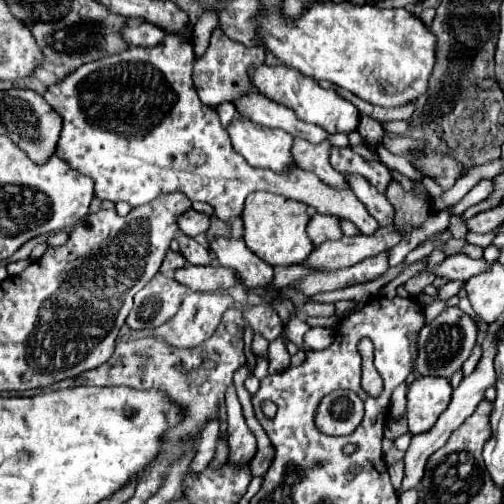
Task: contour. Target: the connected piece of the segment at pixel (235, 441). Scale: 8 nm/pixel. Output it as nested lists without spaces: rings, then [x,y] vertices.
[[[235,387],[227,389],[227,443],[229,443],[229,457],[231,465],[247,465],[257,447],[255,447],[255,435],[249,431],[245,417],[241,413],[241,403],[237,399]]]

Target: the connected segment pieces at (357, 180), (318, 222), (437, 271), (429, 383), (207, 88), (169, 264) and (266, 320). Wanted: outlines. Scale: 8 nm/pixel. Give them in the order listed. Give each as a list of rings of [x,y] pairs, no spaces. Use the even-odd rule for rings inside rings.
[[[347,177],[347,181],[351,181],[351,191],[359,197],[359,201],[365,205],[369,215],[375,217],[379,225],[393,223],[395,211],[383,193],[379,193],[375,187],[367,185],[367,181],[363,181],[363,177]]]
[[[315,213],[307,225],[307,235],[309,235],[313,247],[319,247],[321,243],[331,241],[331,239],[341,239],[343,233],[339,229],[339,217]]]
[[[453,255],[453,257],[447,257],[441,265],[437,265],[433,269],[433,275],[447,279],[447,281],[467,281],[469,277],[473,277],[475,273],[481,273],[487,267],[489,267],[489,263],[485,259],[471,259],[467,255]]]
[[[417,377],[407,391],[407,425],[413,435],[431,429],[451,401],[451,385],[445,377]]]
[[[221,27],[213,29],[207,51],[203,53],[203,57],[195,59],[195,65],[193,65],[193,83],[195,83],[199,99],[205,105],[219,105],[223,101],[235,101],[237,97],[241,97],[249,91],[255,91],[257,87],[251,85],[253,81],[251,81],[249,71],[253,67],[261,65],[263,61],[265,61],[265,49],[261,49],[259,45],[247,47],[243,43],[229,39]]]
[[[169,251],[167,255],[165,255],[165,259],[163,259],[163,265],[161,265],[161,271],[173,271],[173,269],[181,269],[181,267],[185,267],[185,257],[181,255],[181,253],[173,253],[173,251]]]
[[[259,303],[253,309],[245,311],[243,315],[253,333],[263,335],[267,341],[275,341],[277,337],[281,337],[283,323],[279,321],[279,317],[275,317],[275,311],[271,311],[269,305]]]

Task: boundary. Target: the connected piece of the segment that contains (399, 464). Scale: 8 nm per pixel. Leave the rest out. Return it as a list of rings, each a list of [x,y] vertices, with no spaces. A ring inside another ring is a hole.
[[[399,460],[393,464],[388,465],[387,472],[389,473],[391,483],[395,490],[399,489],[404,477],[404,461]]]

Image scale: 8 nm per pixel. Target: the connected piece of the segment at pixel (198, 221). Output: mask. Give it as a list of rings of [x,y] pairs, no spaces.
[[[189,209],[187,213],[183,213],[179,217],[179,229],[181,229],[181,233],[185,233],[189,237],[197,237],[197,235],[205,233],[209,229],[209,225],[211,225],[209,215],[199,213],[195,209]]]

